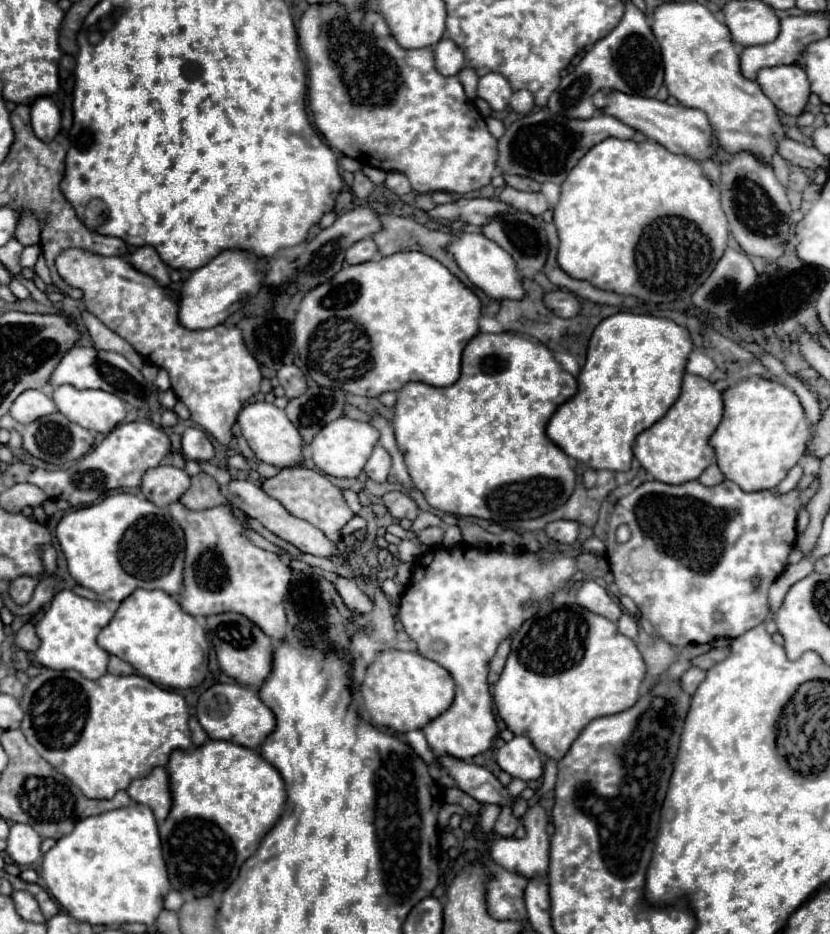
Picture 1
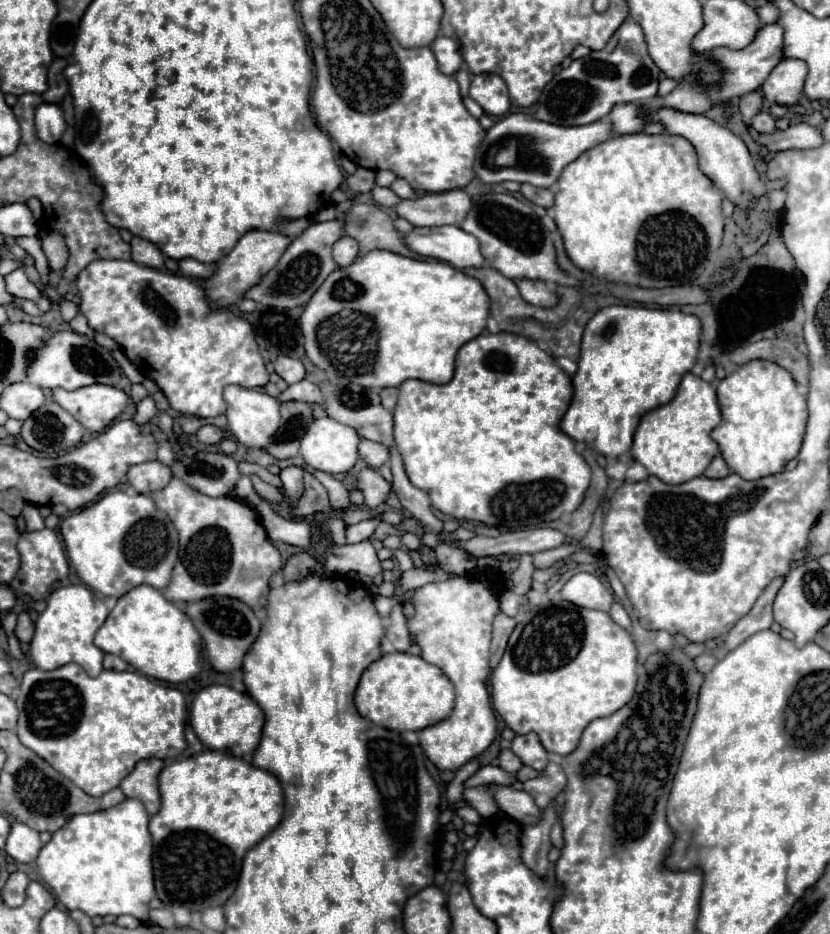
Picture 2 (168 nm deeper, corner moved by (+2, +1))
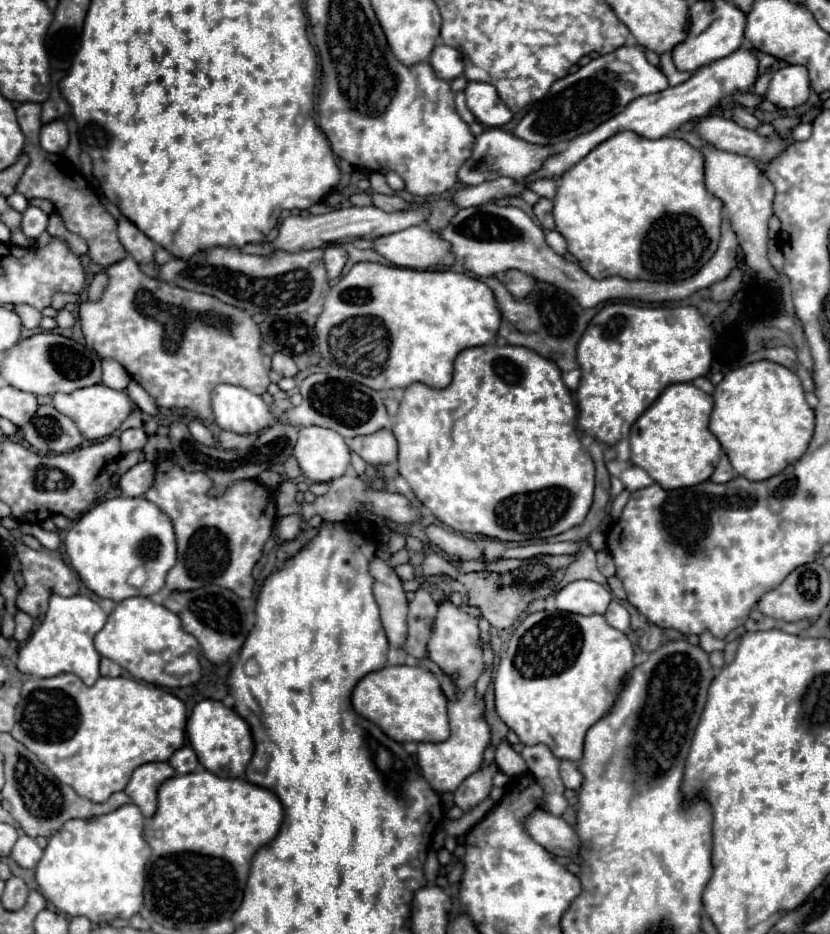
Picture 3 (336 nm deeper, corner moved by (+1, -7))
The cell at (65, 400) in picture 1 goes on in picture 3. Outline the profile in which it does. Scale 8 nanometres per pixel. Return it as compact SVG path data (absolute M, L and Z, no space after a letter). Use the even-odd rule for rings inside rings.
M100 383L100 385L76 389L76 391L70 393L70 395L56 393L56 395L54 395L54 407L56 407L62 415L70 417L86 439L96 441L96 439L108 437L108 435L112 435L114 431L120 429L120 425L124 423L124 419L126 419L126 417L130 415L130 411L132 411L132 401L130 401L130 397L128 397L126 391L116 391L116 389L110 389L110 387L106 387L106 385Z

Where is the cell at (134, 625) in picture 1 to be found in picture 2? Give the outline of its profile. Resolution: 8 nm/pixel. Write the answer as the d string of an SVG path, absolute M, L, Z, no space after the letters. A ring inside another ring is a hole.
M149 585L133 587L119 597L117 605L95 633L95 645L105 653L123 657L139 673L167 683L183 683L201 671L199 631L177 605L167 601L159 589Z

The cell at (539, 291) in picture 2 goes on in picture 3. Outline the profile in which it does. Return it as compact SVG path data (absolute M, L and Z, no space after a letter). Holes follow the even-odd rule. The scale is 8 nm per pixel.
M508 271L504 277L502 277L506 289L514 295L514 299L518 301L524 301L524 297L528 297L528 293L532 293L532 285L536 285L536 281L526 275L526 273L520 273L520 271Z

